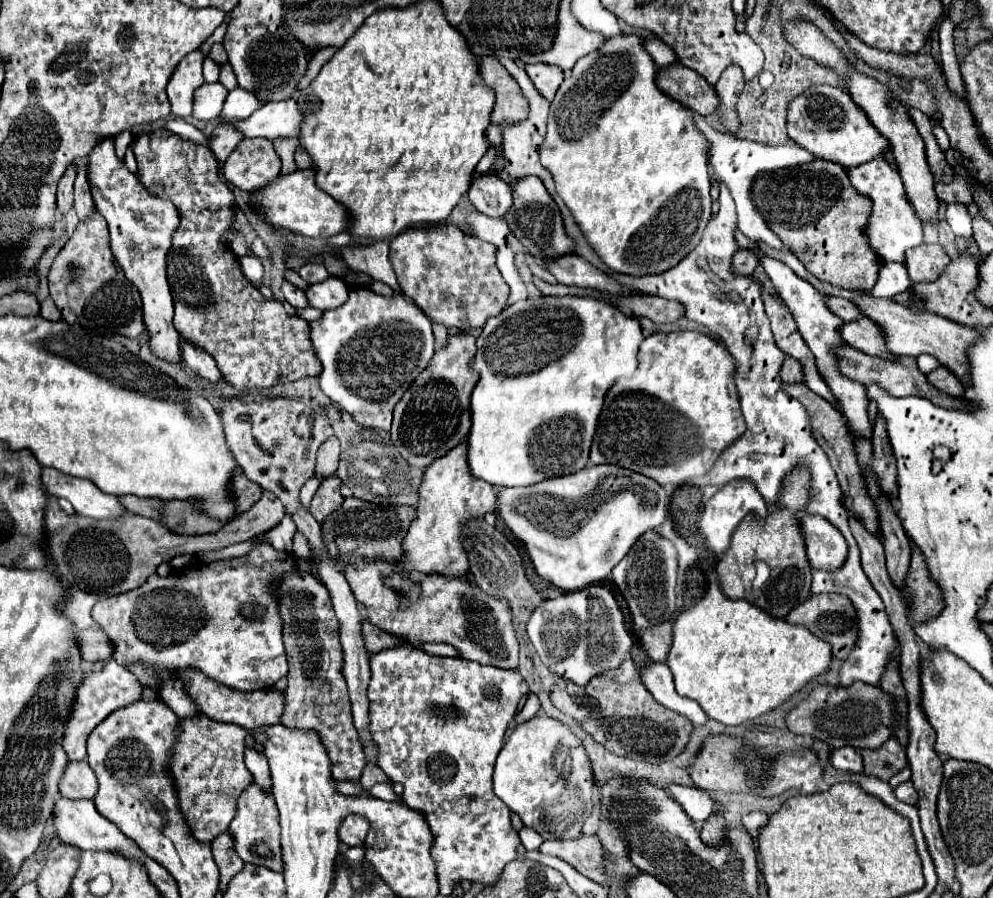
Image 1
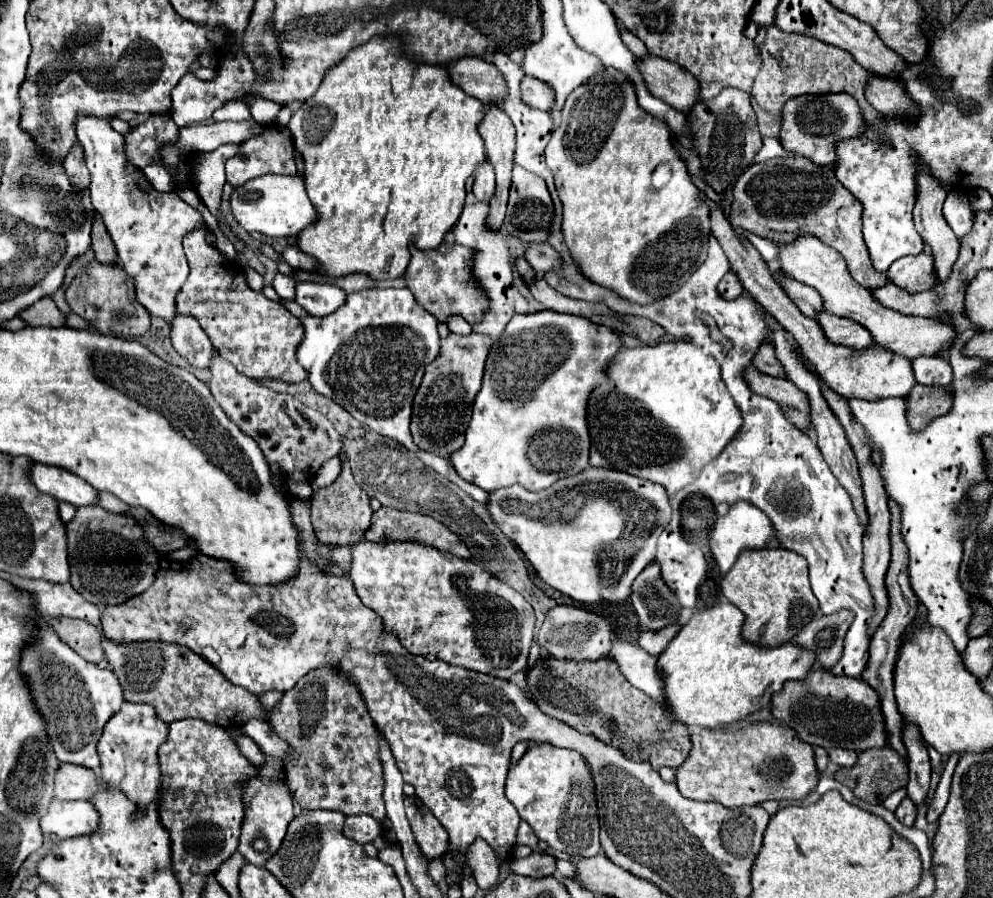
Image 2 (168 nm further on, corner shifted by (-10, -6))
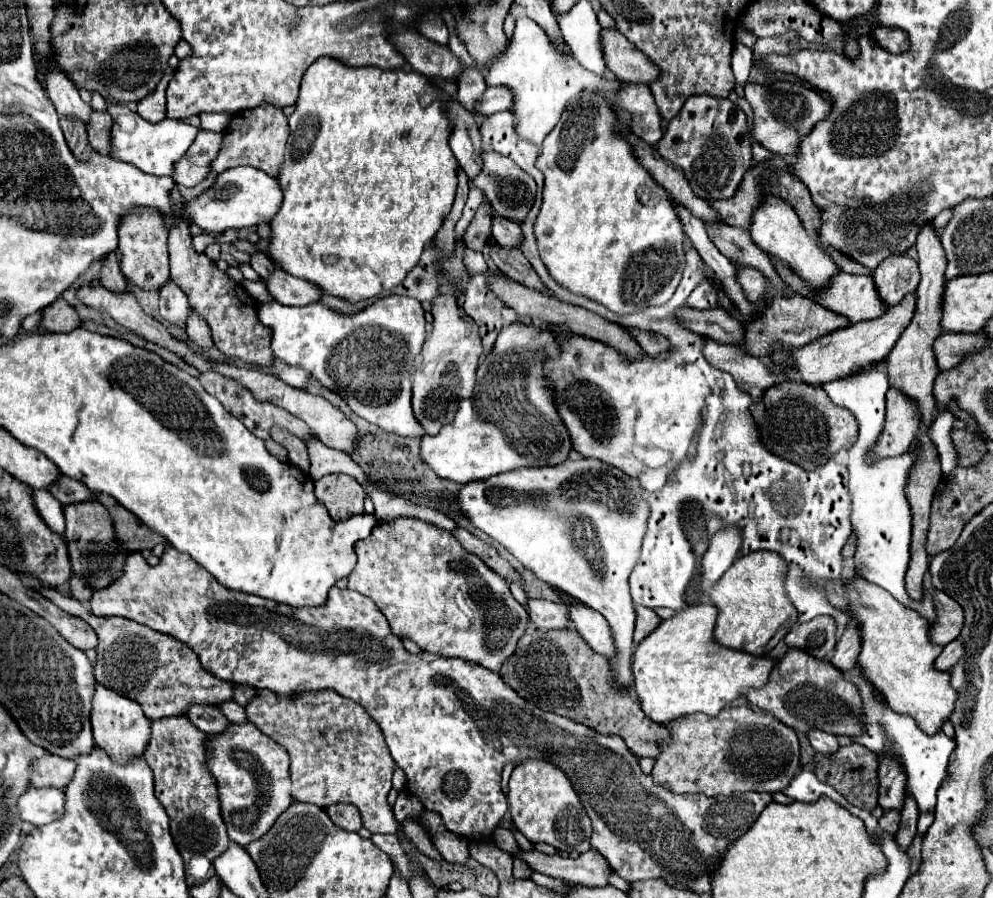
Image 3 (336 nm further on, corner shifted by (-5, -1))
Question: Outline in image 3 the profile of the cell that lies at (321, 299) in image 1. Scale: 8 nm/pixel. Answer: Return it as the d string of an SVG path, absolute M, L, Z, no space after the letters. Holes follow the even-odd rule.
M275 268L269 278L263 278L269 296L285 306L307 306L321 298L319 290L315 290L307 280L299 280L291 274L283 274L283 270Z

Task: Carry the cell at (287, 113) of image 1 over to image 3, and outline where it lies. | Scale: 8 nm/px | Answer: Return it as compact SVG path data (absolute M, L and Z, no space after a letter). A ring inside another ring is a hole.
M107 102L107 112L113 118L111 136L109 136L109 142L111 142L109 156L113 160L133 164L145 174L171 176L171 166L187 152L187 148L195 140L195 134L199 132L199 128L195 128L191 124L185 124L179 120L169 120L169 118L163 122L151 124L151 122L143 120L135 110L115 104L115 102Z

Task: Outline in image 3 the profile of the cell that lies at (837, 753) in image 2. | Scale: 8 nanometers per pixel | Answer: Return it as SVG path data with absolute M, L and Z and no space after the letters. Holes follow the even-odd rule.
M811 730L807 734L809 738L809 744L817 750L817 752L823 752L823 754L833 754L835 750L839 750L839 740L833 736L833 734L827 734L827 732L821 732L821 730Z

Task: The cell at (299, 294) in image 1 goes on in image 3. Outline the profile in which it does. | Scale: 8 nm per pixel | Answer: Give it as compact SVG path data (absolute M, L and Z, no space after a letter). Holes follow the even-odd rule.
M253 252L251 254L251 268L261 276L261 278L267 278L267 274L271 274L271 270L275 270L273 262L267 258L267 254L263 252Z

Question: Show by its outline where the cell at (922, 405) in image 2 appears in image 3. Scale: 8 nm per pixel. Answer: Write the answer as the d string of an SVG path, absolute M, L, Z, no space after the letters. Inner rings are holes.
M889 390L887 408L885 408L885 426L871 448L873 458L869 462L889 456L899 456L909 452L919 432L919 414L911 400L905 400L905 394Z

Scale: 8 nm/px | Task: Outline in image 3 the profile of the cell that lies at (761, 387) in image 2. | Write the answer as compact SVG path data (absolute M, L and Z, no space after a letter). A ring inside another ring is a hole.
M705 338L703 354L711 366L731 374L737 386L751 394L751 398L759 398L767 386L777 384L775 378L771 378L771 368L761 358L749 356L737 346L719 344L711 338Z

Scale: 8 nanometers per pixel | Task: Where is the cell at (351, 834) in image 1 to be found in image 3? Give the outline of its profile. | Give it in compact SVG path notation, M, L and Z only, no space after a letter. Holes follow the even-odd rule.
M335 804L335 806L327 806L325 812L329 814L329 818L343 830L349 832L359 832L361 824L361 816L359 810L355 810L355 806L351 804Z

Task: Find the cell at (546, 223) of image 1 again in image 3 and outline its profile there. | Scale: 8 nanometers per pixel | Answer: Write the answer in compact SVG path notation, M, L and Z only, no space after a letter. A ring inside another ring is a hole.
M481 152L481 160L483 160L483 168L475 178L469 180L471 186L479 188L485 194L495 214L503 218L511 218L513 222L521 222L531 210L531 204L535 200L535 188L537 188L535 180L529 174L525 174L519 166L515 166L515 162L511 162L507 156L495 152Z

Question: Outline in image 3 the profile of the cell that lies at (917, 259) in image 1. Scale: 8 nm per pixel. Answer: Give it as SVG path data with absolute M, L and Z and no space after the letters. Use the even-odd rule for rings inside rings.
M895 256L887 262L881 262L871 274L877 294L885 308L891 308L901 302L905 294L917 290L919 286L919 266L909 256Z

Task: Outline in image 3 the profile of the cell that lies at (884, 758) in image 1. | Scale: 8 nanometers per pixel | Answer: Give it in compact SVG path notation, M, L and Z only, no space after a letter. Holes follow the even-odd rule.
M849 742L849 744L843 744L837 752L823 756L819 762L815 762L813 772L821 782L833 786L839 794L843 794L849 800L849 804L871 812L877 806L877 790L879 790L877 768L879 768L879 758L875 758L875 754L871 754L869 750L863 750L863 746L855 742Z

